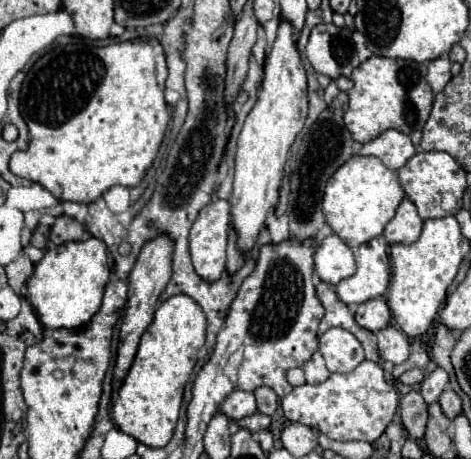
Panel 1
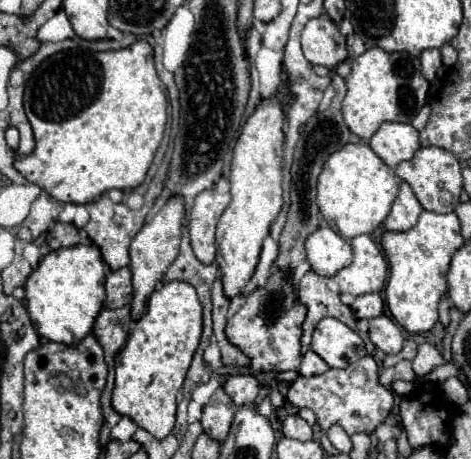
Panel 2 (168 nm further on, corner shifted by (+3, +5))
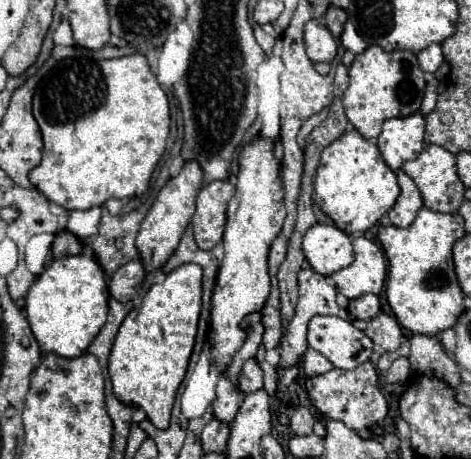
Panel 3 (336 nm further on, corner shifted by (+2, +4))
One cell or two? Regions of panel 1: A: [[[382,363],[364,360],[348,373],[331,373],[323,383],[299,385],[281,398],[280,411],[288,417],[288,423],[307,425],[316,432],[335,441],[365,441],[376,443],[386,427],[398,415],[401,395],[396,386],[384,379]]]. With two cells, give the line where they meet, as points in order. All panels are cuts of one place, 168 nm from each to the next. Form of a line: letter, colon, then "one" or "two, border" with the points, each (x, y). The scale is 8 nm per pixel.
A: one

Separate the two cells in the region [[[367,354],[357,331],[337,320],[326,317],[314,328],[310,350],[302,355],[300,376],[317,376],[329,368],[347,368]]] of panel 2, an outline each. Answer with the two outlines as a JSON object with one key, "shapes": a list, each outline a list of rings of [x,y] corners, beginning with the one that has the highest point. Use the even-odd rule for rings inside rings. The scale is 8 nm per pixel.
{"shapes":[[[[326,317],[314,328],[310,350],[323,358],[331,368],[347,368],[367,354],[365,344],[357,331],[337,320]]],[[[309,350],[306,354],[302,355],[299,375],[306,377],[317,376],[327,372],[329,368],[330,366],[327,365],[323,358],[320,358],[313,350]]]]}

